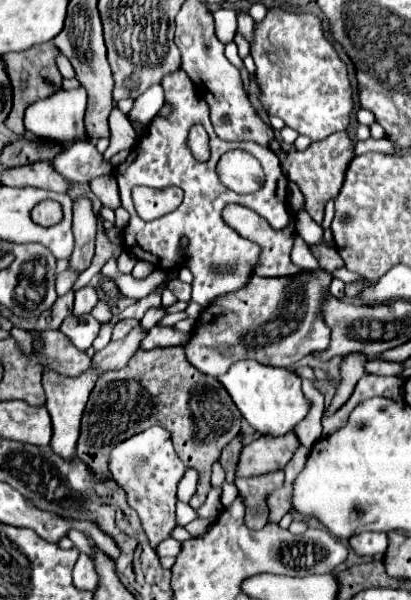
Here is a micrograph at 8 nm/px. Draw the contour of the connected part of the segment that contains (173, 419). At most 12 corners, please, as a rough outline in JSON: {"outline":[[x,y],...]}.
{"outline":[[183,348],[137,350],[103,372],[77,456],[109,476],[115,444],[151,426],[171,432],[199,472],[241,428],[219,382]]}

